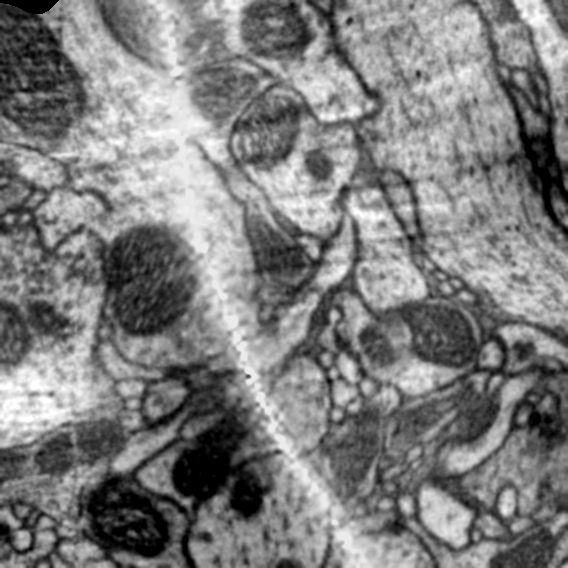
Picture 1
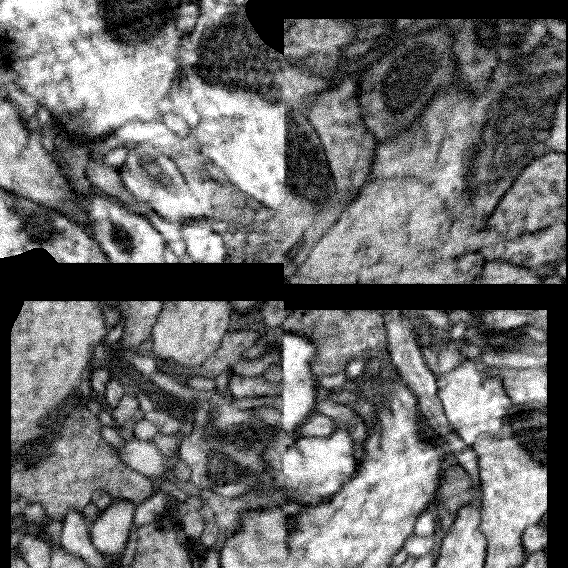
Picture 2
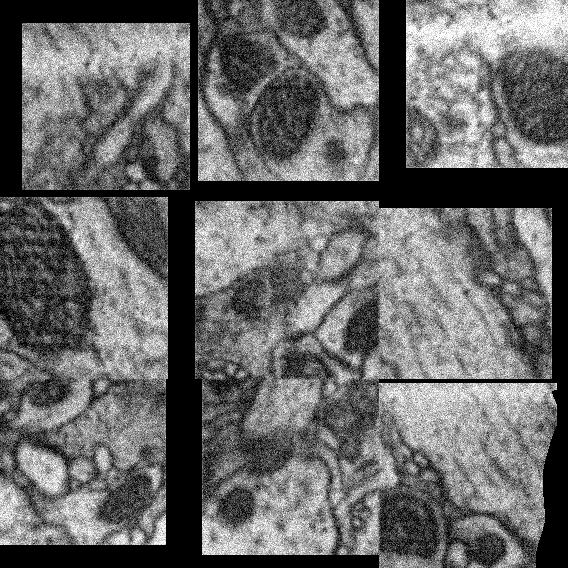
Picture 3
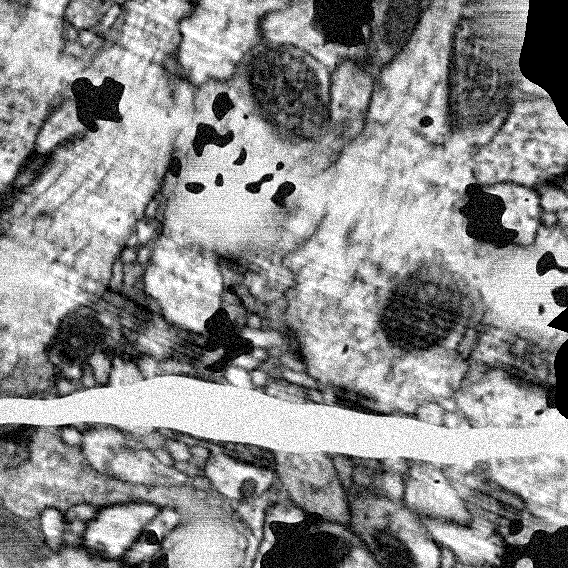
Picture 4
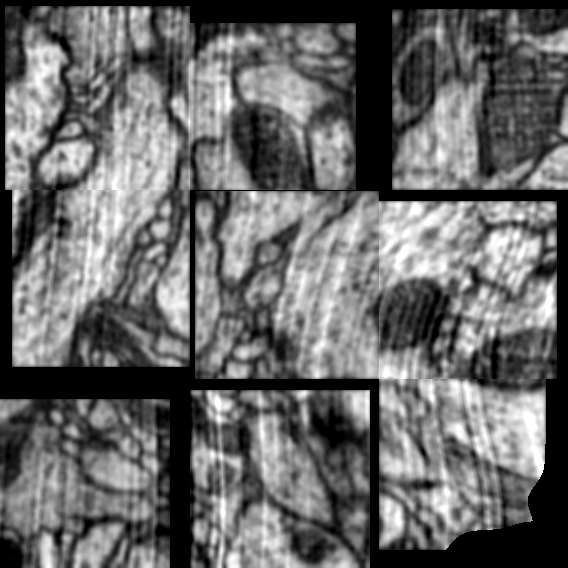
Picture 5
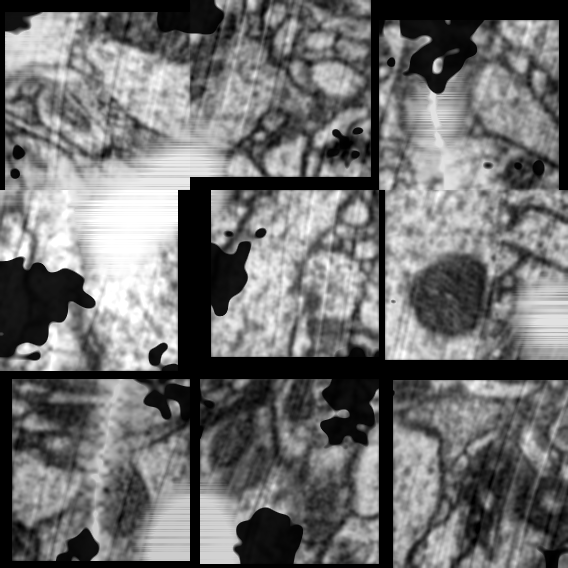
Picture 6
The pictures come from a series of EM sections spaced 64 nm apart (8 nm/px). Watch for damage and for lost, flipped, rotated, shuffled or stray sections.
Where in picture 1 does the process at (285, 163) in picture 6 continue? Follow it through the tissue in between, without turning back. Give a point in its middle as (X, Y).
(450, 522)

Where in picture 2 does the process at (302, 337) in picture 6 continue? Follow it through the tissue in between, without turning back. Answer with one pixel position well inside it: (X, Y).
(100, 380)

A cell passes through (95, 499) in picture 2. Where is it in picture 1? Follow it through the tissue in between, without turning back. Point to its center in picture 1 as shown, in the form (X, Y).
(489, 527)

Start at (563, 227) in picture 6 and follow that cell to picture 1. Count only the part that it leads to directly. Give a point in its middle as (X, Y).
(64, 210)

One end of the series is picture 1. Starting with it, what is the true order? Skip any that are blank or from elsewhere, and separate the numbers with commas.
1, 3, 4, 5, 2, 6

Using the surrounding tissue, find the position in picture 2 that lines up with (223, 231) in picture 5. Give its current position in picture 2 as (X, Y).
(484, 525)

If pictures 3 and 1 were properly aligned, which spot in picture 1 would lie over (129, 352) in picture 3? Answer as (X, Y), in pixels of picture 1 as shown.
(133, 141)

